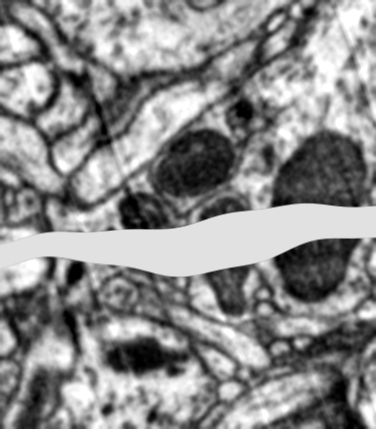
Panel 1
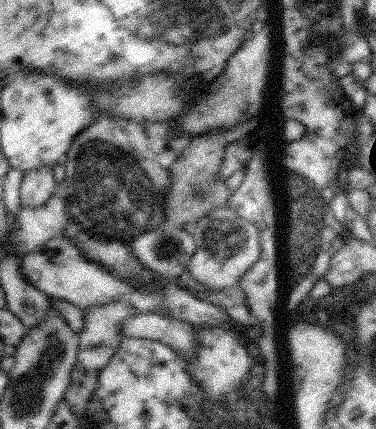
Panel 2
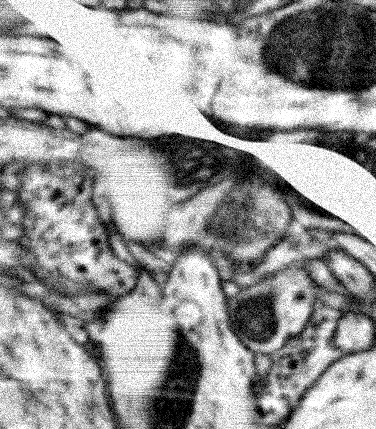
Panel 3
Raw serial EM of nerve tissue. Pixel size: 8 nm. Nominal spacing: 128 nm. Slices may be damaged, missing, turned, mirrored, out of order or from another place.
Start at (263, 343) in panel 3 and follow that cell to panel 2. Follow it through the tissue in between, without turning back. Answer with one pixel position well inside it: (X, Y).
(57, 268)

